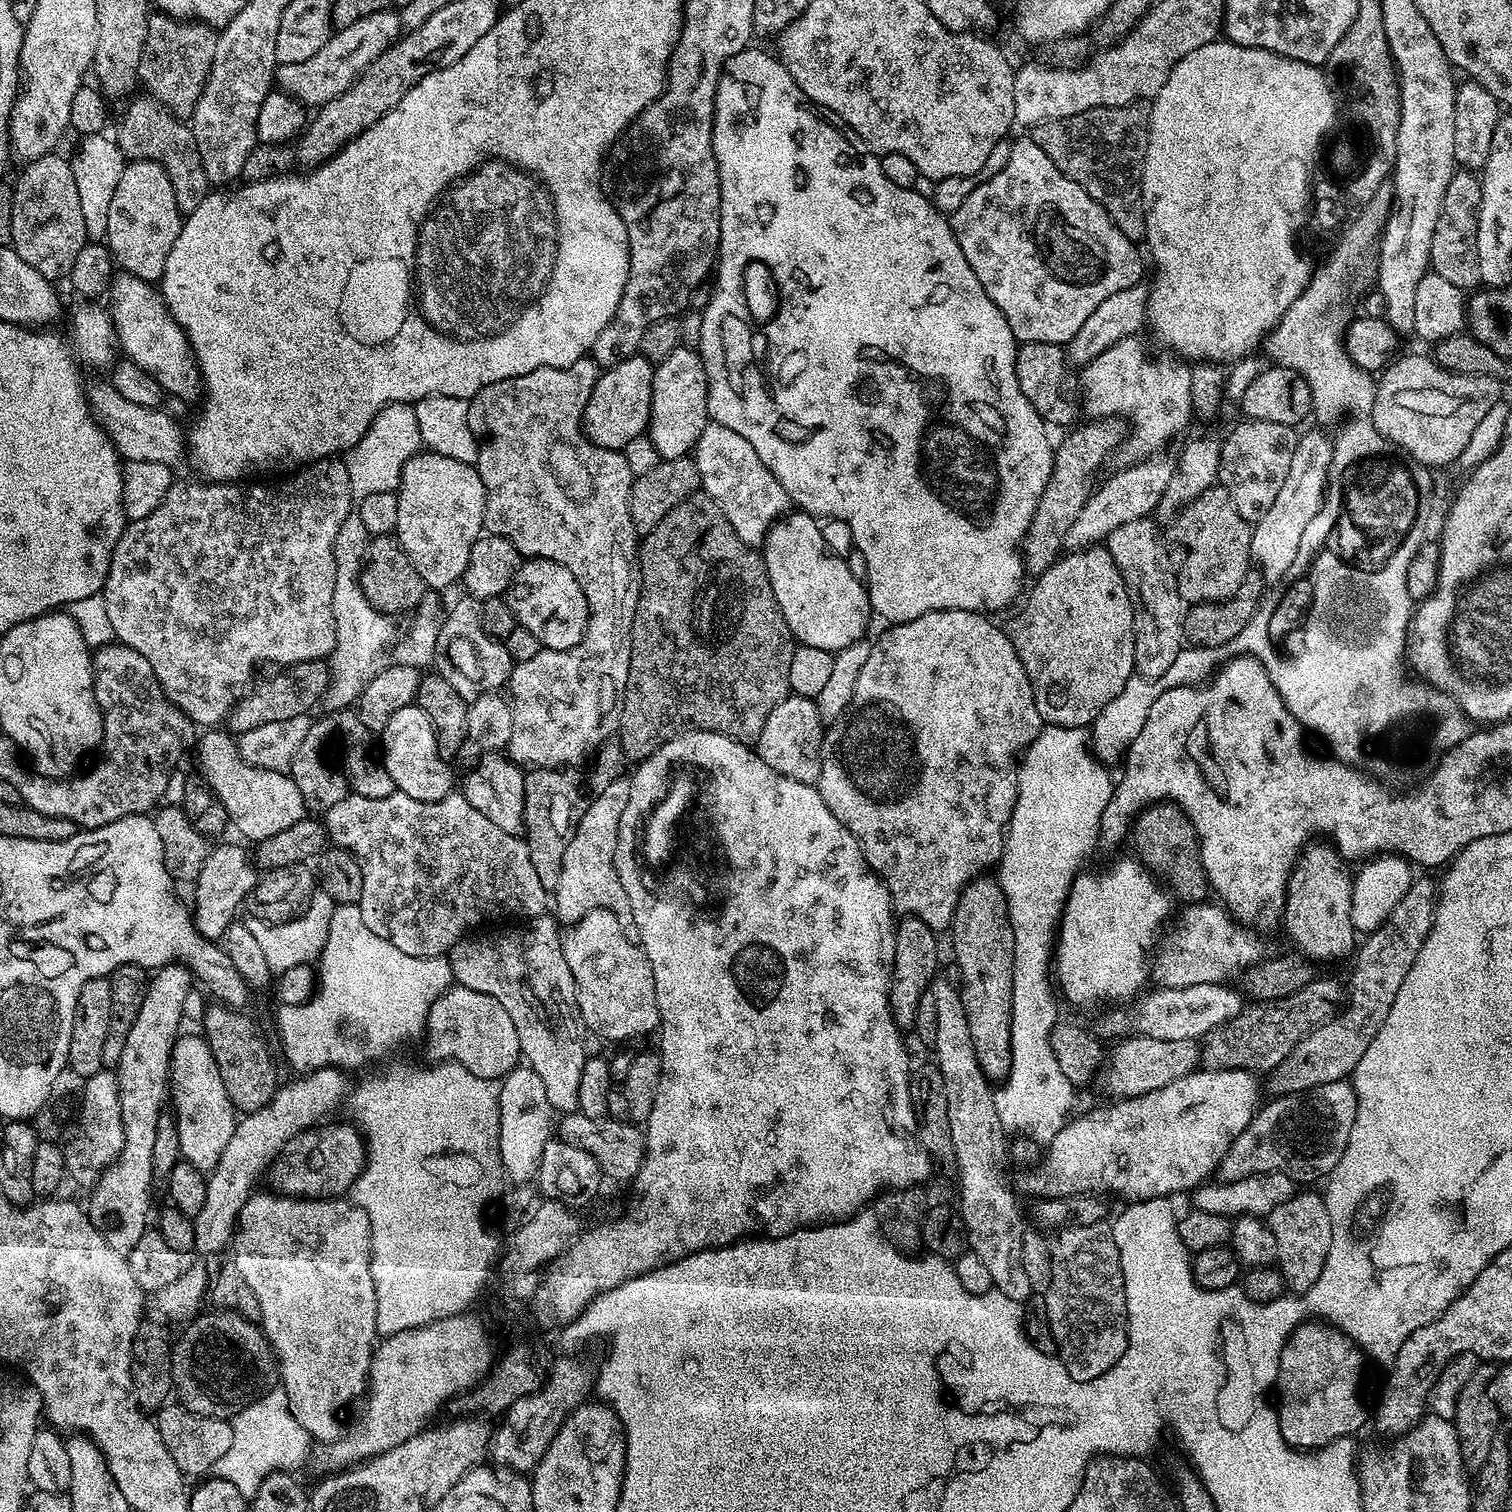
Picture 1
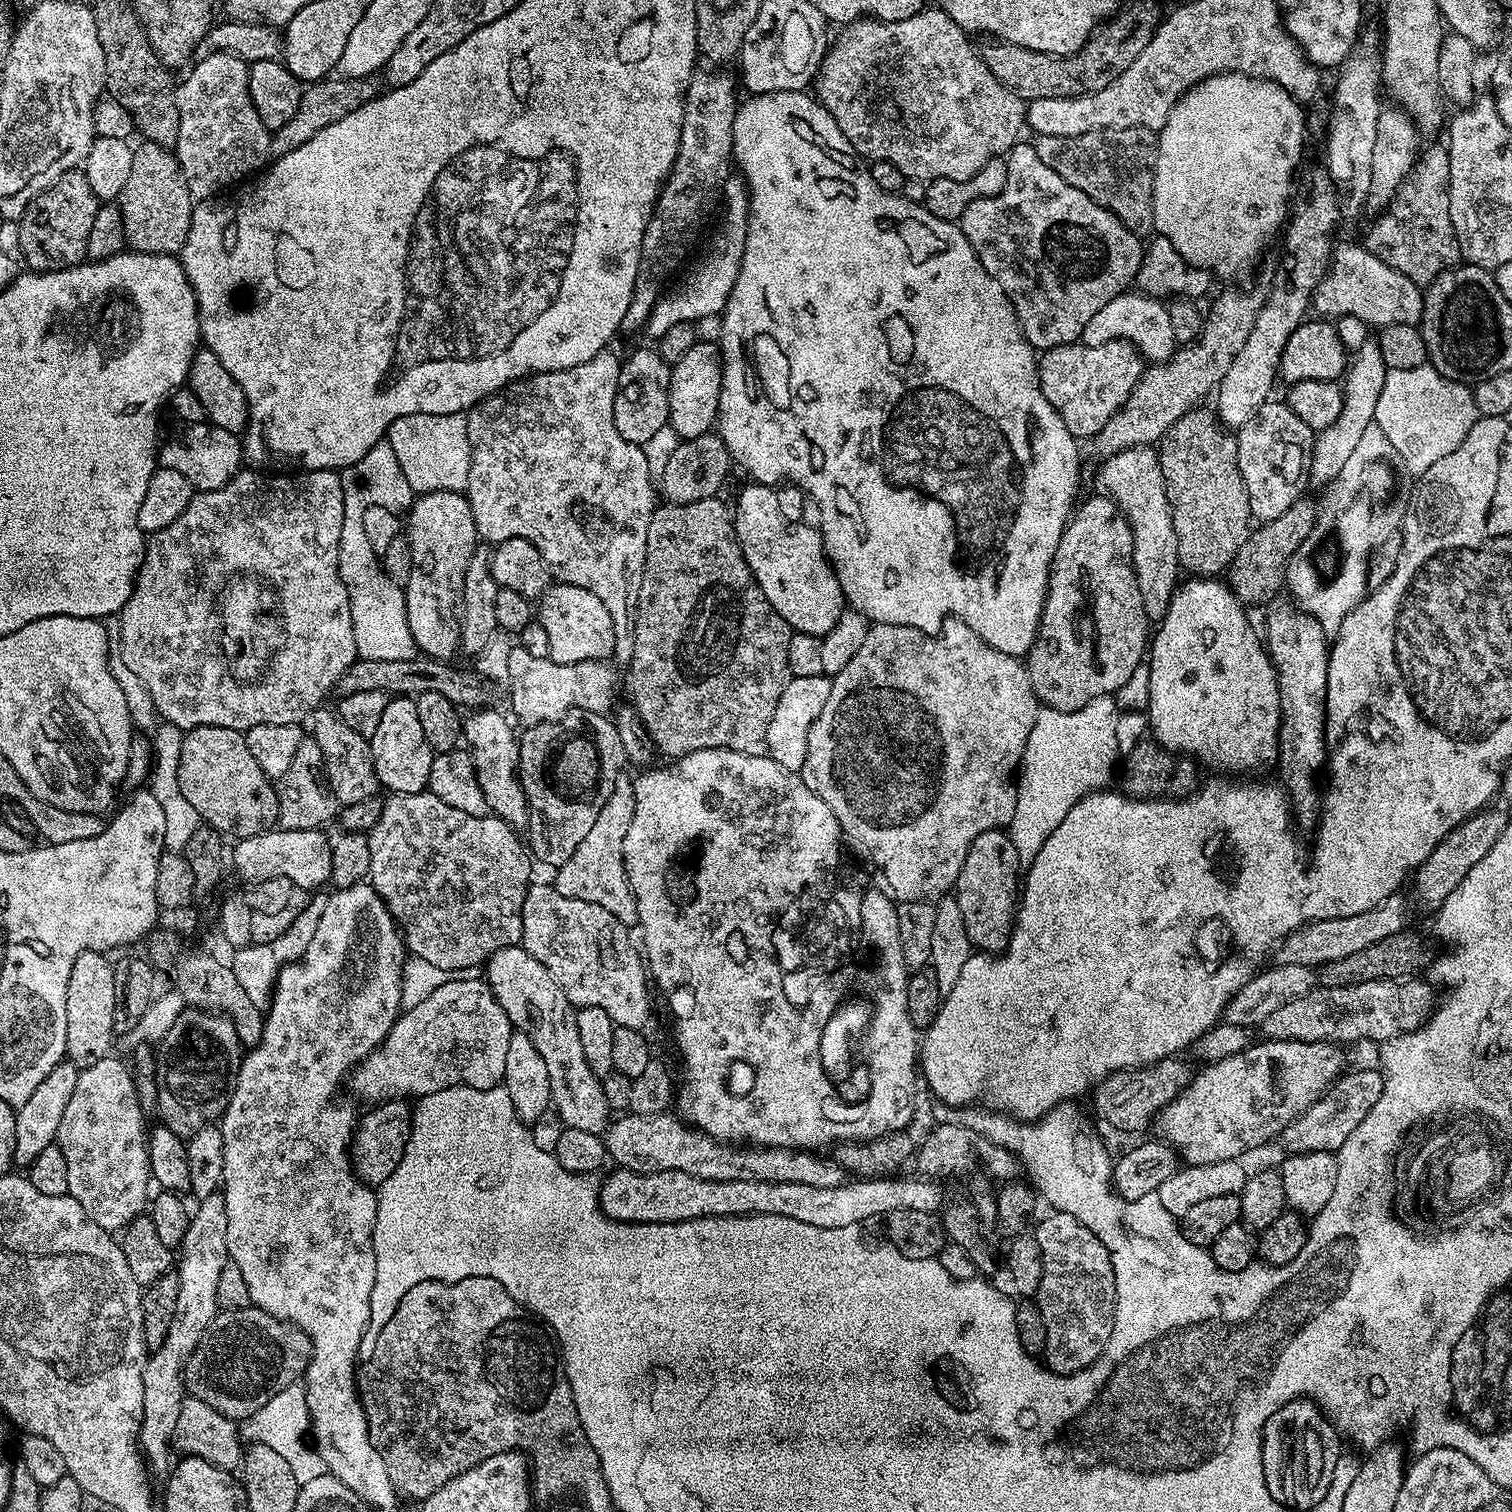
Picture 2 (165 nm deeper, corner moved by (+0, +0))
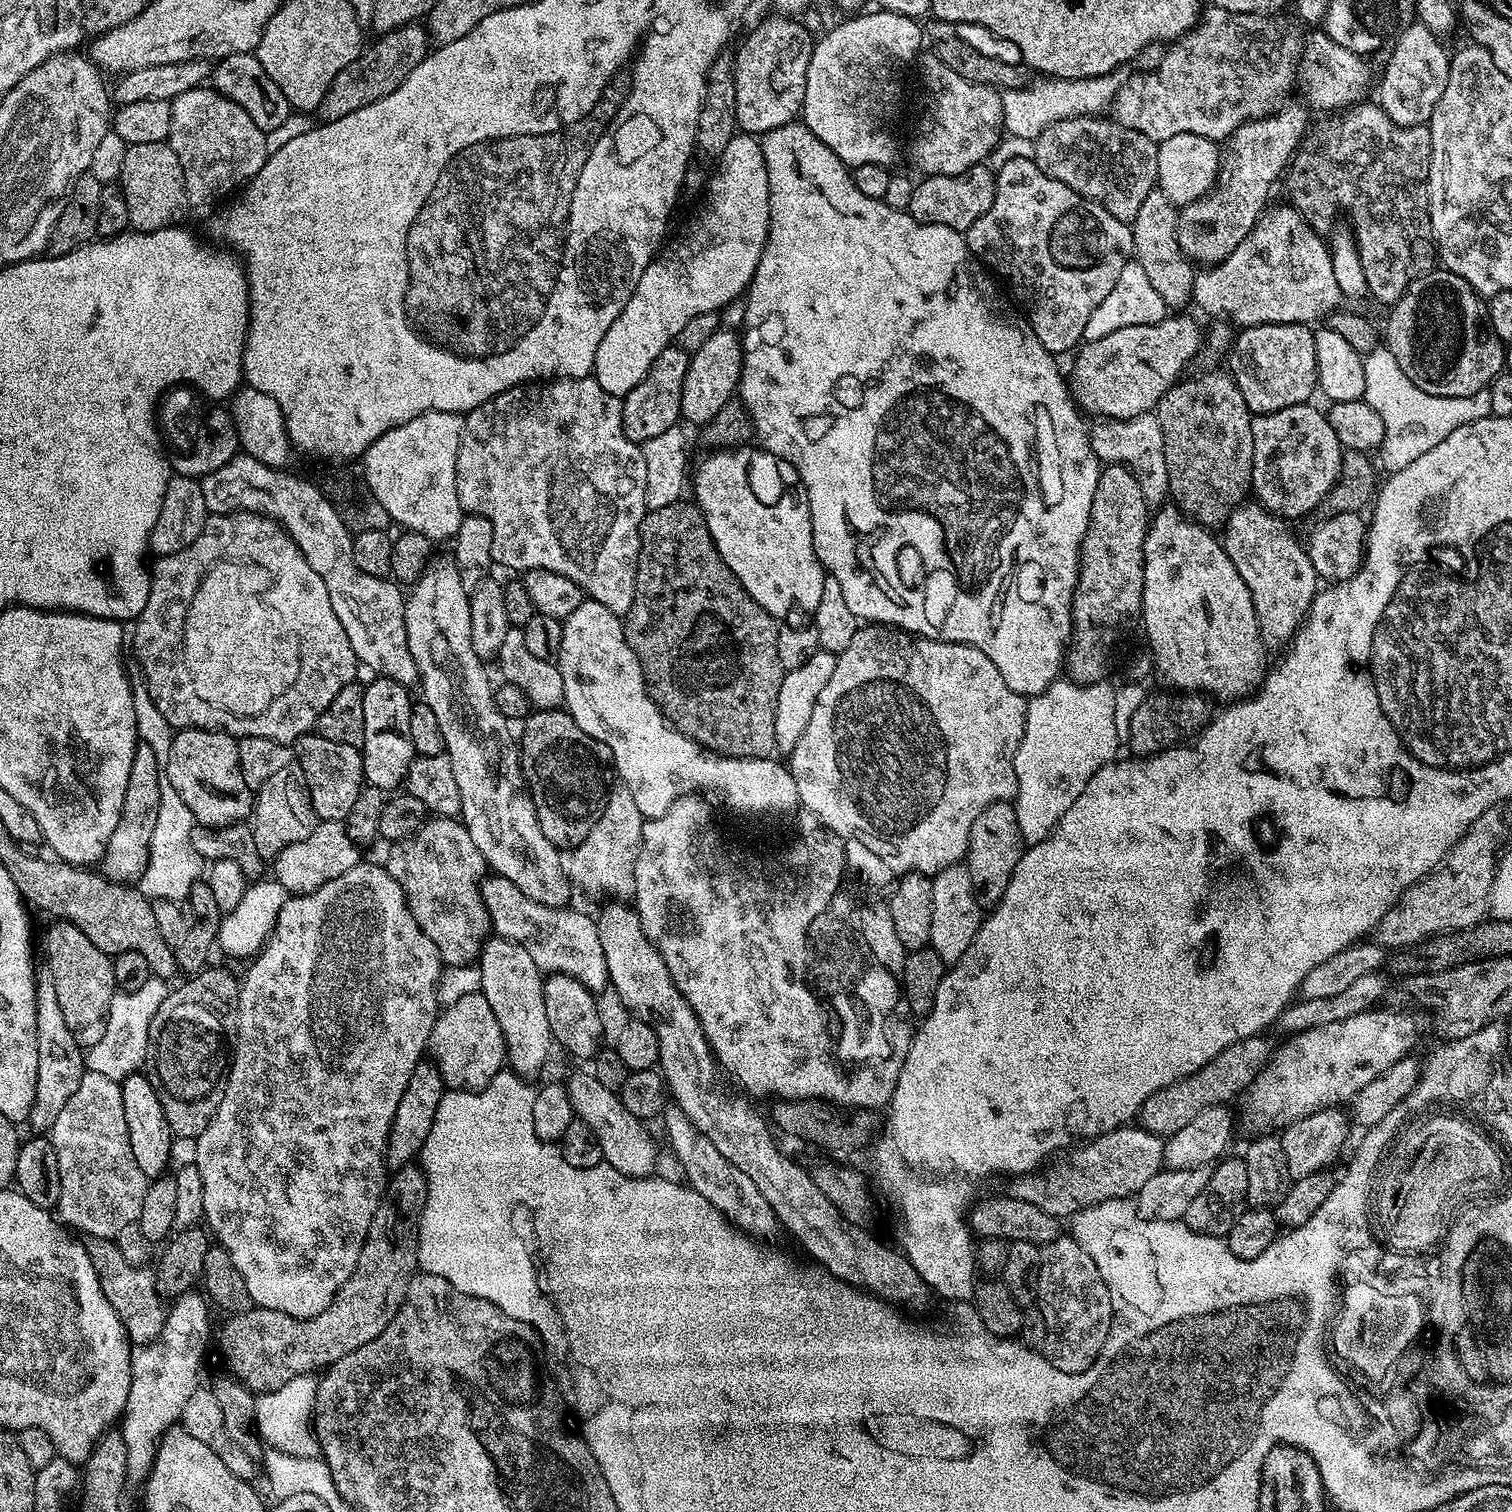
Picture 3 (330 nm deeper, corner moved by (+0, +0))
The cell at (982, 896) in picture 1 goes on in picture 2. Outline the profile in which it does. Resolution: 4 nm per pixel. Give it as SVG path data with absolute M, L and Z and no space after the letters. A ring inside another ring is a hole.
M999 828L986 830L986 834L978 834L978 838L970 842L966 862L962 862L962 870L958 870L954 895L962 910L962 918L966 922L966 934L970 938L973 949L984 954L999 954L1007 948L1012 937L1012 926L1016 923L1018 889L1021 884L1022 865L1014 842L1011 841L1007 831Z

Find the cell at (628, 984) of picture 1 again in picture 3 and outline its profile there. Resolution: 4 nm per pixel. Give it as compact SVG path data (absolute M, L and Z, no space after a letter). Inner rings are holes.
M495 874L485 875L480 882L480 897L488 911L495 935L521 944L534 958L541 973L561 972L578 978L594 994L609 987L606 954L602 952L602 938L598 936L595 919L584 912L571 912L568 906L553 906L526 898L510 878Z

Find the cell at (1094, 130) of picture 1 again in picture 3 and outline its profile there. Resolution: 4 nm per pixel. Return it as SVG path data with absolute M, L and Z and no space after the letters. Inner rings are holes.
M1075 116L1046 126L1035 139L1032 159L1042 174L1070 186L1070 190L1102 206L1114 218L1131 222L1146 202L1146 194L1157 187L1158 144L1111 118L1100 119L1104 118Z

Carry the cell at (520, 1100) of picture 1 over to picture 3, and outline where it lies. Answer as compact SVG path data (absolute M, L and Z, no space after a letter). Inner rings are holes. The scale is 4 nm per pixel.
M498 935L484 941L478 957L480 983L478 990L490 1002L498 1026L502 1026L506 1064L516 1075L533 1078L544 1068L554 1049L550 1022L546 1019L544 976L539 966L526 954L521 944Z

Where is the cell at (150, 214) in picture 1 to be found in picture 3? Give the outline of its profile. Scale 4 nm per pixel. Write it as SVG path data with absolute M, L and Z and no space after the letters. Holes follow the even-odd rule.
M138 142L127 145L118 183L124 191L126 210L130 210L130 225L135 231L153 232L179 225L183 221L180 219L184 216L184 208L189 207L184 175L178 162L178 154L174 154L174 150L166 142Z

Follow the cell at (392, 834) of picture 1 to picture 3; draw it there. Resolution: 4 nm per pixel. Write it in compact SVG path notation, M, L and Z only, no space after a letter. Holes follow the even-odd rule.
M429 818L416 833L405 840L395 841L391 848L392 853L386 861L388 872L396 879L398 886L402 886L408 899L410 914L414 914L414 922L418 922L426 938L430 938L430 942L438 946L441 961L450 968L472 964L479 957L484 941L489 939L492 923L480 897L480 882L489 871L489 867L482 858L482 850L474 846L474 838L470 838L468 827L456 818Z

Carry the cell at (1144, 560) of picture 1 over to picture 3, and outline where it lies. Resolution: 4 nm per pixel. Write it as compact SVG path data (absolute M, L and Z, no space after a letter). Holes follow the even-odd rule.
M1155 411L1129 420L1097 419L1091 425L1088 437L1101 465L1121 464L1131 470L1134 478L1138 478L1138 486L1142 486L1142 498L1146 498L1149 506L1163 505L1169 499L1162 422L1157 418Z

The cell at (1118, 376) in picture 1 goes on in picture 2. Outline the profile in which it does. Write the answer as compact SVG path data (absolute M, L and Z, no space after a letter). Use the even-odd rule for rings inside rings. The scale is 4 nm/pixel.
M1129 290L1123 296L1106 302L1106 306L1086 322L1086 330L1082 330L1080 340L1090 346L1098 346L1105 340L1127 340L1148 362L1167 362L1178 347L1165 301L1146 296L1139 290Z

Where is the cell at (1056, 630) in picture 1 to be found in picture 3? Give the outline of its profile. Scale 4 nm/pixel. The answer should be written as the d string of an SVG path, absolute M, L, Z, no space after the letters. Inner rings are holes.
M1106 464L1100 469L1098 486L1094 490L1094 506L1090 506L1090 522L1088 523L1088 532L1084 536L1084 541L1080 543L1080 573L1078 582L1074 590L1072 599L1072 638L1068 642L1066 649L1066 672L1073 681L1078 684L1092 684L1103 681L1108 676L1107 672L1112 668L1112 655L1116 652L1116 643L1120 640L1120 635L1128 628L1128 623L1132 619L1137 619L1142 610L1142 586L1144 585L1144 543L1148 533L1150 523L1150 506L1146 498L1142 498L1142 486L1138 486L1138 478L1126 466L1121 464Z

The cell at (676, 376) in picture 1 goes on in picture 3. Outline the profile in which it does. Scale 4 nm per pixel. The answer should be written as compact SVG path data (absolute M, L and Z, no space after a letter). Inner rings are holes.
M732 330L715 332L697 352L688 357L686 382L682 382L681 417L697 426L709 424L714 414L718 414L718 410L722 410L722 406L737 395L743 365L744 345L741 337Z

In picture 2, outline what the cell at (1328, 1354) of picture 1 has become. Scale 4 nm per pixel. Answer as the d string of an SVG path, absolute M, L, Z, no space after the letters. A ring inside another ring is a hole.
M1307 1398L1288 1400L1278 1410L1274 1410L1274 1414L1270 1414L1264 1427L1264 1439L1260 1441L1264 1486L1271 1499L1277 1500L1289 1509L1304 1508L1304 1510L1310 1510L1315 1504L1322 1502L1322 1498L1326 1498L1326 1490L1330 1490L1330 1478L1334 1478L1334 1466L1342 1454L1340 1444L1342 1445L1340 1433L1320 1411L1315 1400Z

